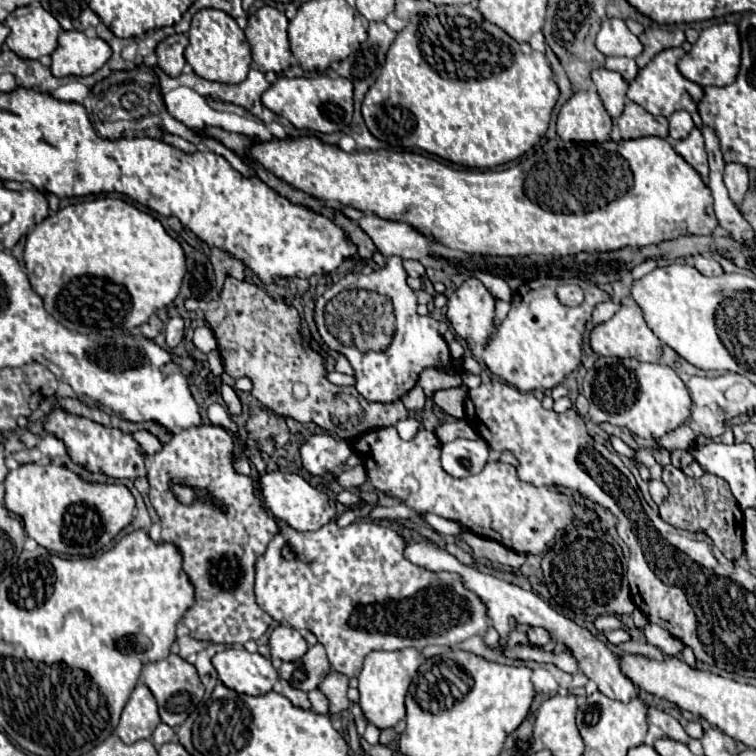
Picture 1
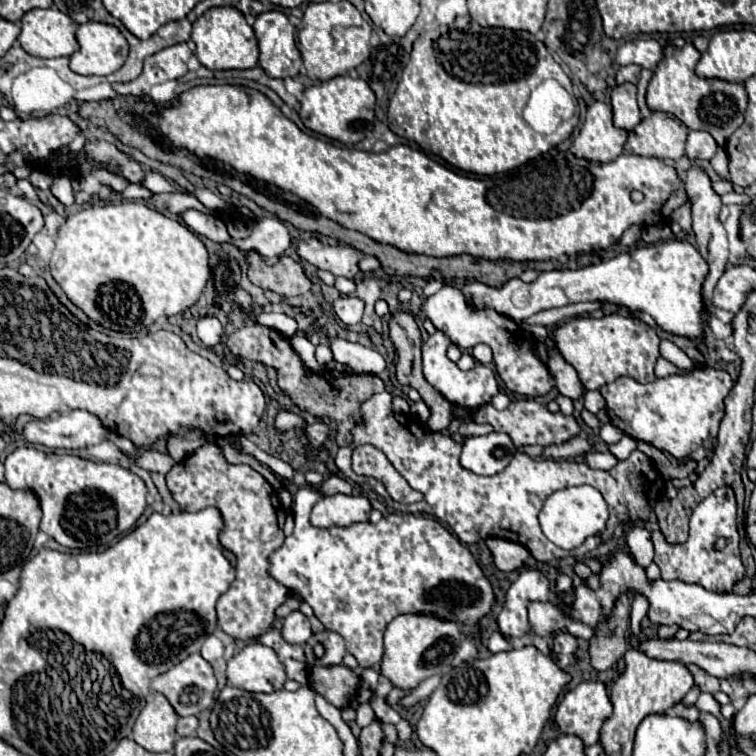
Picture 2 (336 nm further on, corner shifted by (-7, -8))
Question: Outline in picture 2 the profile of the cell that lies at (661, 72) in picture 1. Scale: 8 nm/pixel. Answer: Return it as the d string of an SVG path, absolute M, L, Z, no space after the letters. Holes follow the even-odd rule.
M686 43L684 47L674 47L674 45L662 47L662 59L656 65L654 75L650 79L646 101L652 111L672 113L688 129L706 131L716 139L720 147L724 147L730 135L744 123L748 93L742 83L698 77L694 71L698 59L700 59L700 51L692 43Z

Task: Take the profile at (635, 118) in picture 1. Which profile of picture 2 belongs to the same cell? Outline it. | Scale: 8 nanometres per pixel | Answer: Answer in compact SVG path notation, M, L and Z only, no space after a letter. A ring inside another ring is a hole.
M652 113L628 137L626 151L644 157L674 159L684 155L688 127L670 113Z

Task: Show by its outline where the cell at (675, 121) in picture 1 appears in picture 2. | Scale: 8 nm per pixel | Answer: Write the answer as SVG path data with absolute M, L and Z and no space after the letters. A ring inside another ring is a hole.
M690 131L686 141L686 155L690 159L704 159L710 161L718 151L716 141L706 131Z

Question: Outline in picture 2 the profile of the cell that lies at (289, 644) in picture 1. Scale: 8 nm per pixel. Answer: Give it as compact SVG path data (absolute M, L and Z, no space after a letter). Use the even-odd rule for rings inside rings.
M292 611L286 619L284 619L284 627L282 627L282 637L292 643L292 645L302 645L312 637L310 631L310 621L304 613L300 611Z

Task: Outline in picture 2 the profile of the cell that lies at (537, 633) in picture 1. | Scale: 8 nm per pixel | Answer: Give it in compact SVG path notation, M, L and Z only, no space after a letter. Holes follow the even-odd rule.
M558 633L554 639L554 651L556 653L576 653L578 649L578 639L570 633Z

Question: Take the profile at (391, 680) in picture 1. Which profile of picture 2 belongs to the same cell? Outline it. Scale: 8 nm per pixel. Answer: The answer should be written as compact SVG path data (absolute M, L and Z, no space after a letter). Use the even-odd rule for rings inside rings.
M404 613L390 621L384 633L384 657L382 675L386 675L396 687L418 687L430 675L448 669L462 633L456 621L444 621L432 613Z

